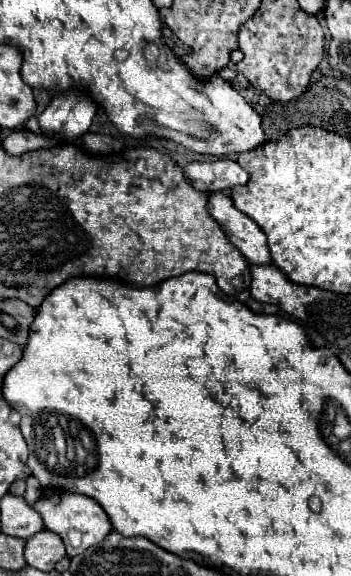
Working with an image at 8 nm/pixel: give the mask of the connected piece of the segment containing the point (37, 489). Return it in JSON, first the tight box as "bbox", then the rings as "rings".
{"bbox":[25,476,41,506],"rings":[[[35,476],[27,478],[27,492],[25,492],[25,502],[29,502],[29,506],[41,496],[41,484]]]}

